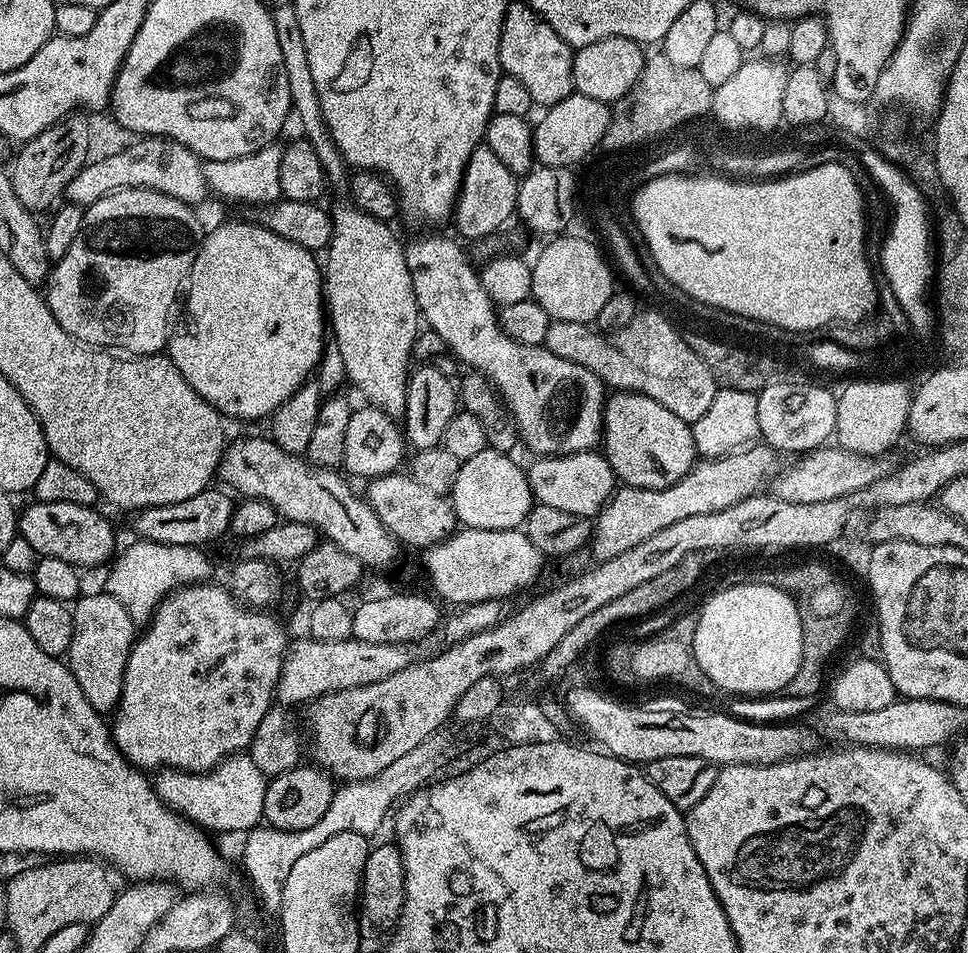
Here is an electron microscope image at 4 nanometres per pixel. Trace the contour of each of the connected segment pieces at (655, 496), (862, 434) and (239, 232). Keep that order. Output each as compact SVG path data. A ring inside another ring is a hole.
M756 442L747 450L732 452L728 456L701 459L678 482L674 482L674 486L666 486L662 490L617 487L611 500L595 517L590 532L590 549L596 555L595 559L614 558L622 554L622 550L630 550L630 546L646 542L646 538L658 534L658 530L666 530L666 526L674 526L674 522L690 518L690 514L714 514L718 510L726 510L726 506L734 506L757 495L767 489L764 487L767 484L769 487L770 481L777 475L776 459L776 449Z
M871 378L872 380L856 380L853 384L845 386L841 392L836 396L836 431L834 433L834 440L839 447L846 449L848 452L857 452L858 454L866 454L867 456L882 456L891 453L891 448L895 446L900 440L900 435L905 435L908 426L908 415L910 414L910 406L912 405L913 389L907 388L903 384L903 379L900 378Z
M259 223L252 224L220 224L212 233L205 235L200 241L200 247L196 250L196 257L192 263L192 271L186 281L186 296L188 301L184 304L184 325L171 333L166 345L166 354L178 366L182 378L190 382L192 389L196 391L210 406L220 411L225 418L237 416L240 420L260 420L271 417L279 410L279 407L291 398L297 390L317 371L320 363L320 355L324 352L326 337L326 307L324 297L324 278L321 265L317 262L313 253L307 252L302 246L282 238L271 232L269 228L260 227Z

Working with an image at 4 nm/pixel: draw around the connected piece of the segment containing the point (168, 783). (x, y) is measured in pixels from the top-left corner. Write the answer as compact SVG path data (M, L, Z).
M251 755L230 756L208 772L160 770L155 776L154 787L160 801L185 820L191 820L201 830L212 834L234 831L248 833L264 820L269 777L254 766Z

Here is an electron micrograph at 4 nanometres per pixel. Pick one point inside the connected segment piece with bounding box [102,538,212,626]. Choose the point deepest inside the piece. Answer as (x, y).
(141, 577)

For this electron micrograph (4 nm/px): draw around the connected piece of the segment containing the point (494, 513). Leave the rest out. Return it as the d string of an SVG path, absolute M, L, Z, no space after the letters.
M486 447L482 454L463 461L452 483L450 499L457 521L466 528L482 530L519 529L534 503L528 474L512 461L511 455Z

